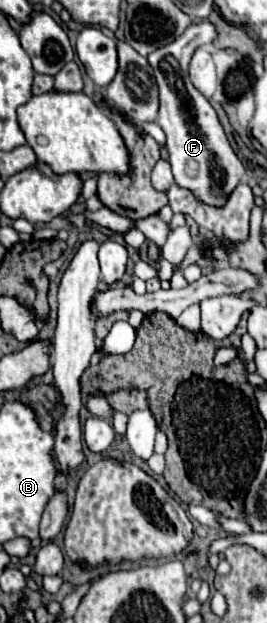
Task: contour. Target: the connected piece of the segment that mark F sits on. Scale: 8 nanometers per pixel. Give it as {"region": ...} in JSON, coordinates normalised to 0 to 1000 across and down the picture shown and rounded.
{"region":[[[760,32],[708,42],[640,71],[588,77],[551,90],[596,138],[603,173],[588,199],[625,215],[633,263],[648,273],[655,295],[670,302],[715,305],[715,311],[730,311],[730,318],[745,318],[745,324],[775,331],[835,331],[865,305],[880,305],[880,299],[895,295],[918,273],[858,231],[798,170],[760,151],[745,151],[745,144],[730,144],[708,125],[708,96],[723,83],[760,71],[790,71],[805,61],[813,45],[790,35]]]}

